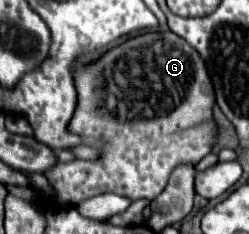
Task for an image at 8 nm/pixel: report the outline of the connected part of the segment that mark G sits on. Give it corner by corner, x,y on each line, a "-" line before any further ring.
147,31
143,35
131,37
127,41
123,41
121,45
109,49
107,53
103,53
99,59
83,65
83,67
73,67
73,79
77,79
77,111
73,113
73,123
69,123
69,131
73,131
75,135
83,135
83,137
93,137
93,139
103,139
101,145
101,155
95,161
83,161
83,159
75,159
69,163
57,163
53,165
49,171
45,171
43,175
49,179
49,183
53,183
53,195
39,195
39,207
43,211
57,211
59,207
77,207
81,201
91,199
95,195
103,195
103,193
117,193
121,197
127,197
131,201
137,199
149,199
153,201
167,185
167,179
171,175
171,171
181,165
181,163
199,163
207,153
211,153
213,145
217,143
217,123
213,119
213,81
209,79
209,71
205,71
205,61
201,59
201,55
197,55
197,51
193,51
193,47
189,47
189,43
185,43
185,39
181,39
179,35
173,35
173,31

